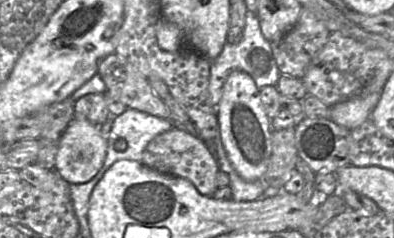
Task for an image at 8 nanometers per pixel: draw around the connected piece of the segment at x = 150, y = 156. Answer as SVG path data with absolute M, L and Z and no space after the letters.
M173 127L153 138L143 152L142 163L159 173L187 179L204 196L212 196L218 188L216 185L216 175L219 171L217 161L196 134L180 128Z

